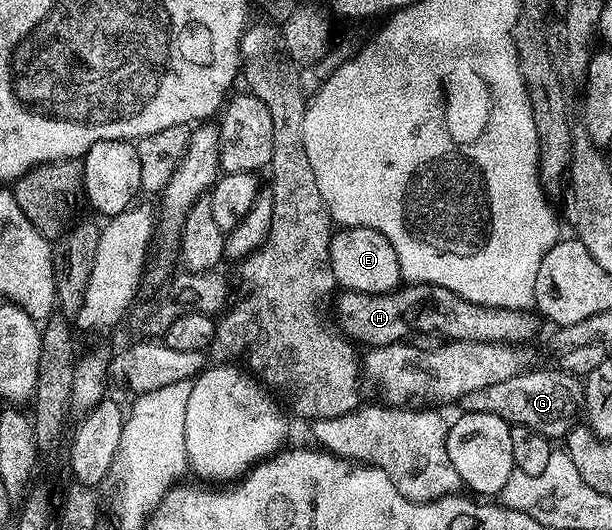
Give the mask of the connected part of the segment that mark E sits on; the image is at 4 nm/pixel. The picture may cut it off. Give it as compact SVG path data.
M360 225L339 227L332 232L327 250L331 260L331 276L340 290L352 293L388 293L391 289L400 288L397 252L393 251L393 244L385 239L385 235Z

